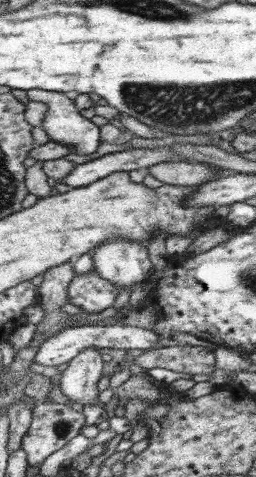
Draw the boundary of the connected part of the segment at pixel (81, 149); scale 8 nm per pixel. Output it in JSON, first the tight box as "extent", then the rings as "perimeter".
{"extent":[26,88,102,156],"perimeter":[[[30,88],[26,93],[31,102],[48,104],[49,112],[43,126],[51,141],[70,145],[82,156],[98,152],[102,142],[98,124],[86,118],[68,94],[40,88]]]}

